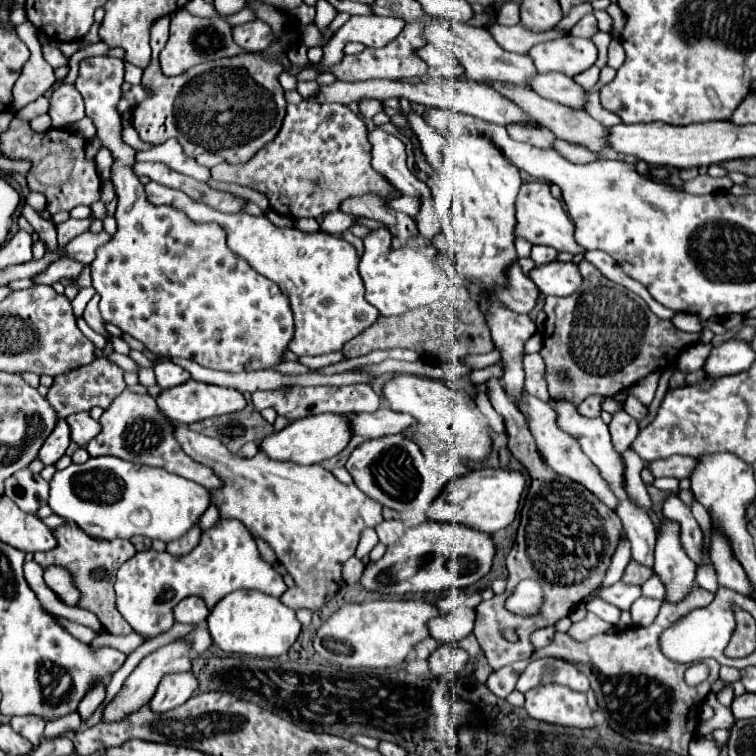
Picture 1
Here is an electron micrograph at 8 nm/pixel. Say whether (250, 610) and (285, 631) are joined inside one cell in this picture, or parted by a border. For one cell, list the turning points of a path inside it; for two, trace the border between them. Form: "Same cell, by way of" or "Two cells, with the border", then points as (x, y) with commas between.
Same cell, by way of (265, 624)

